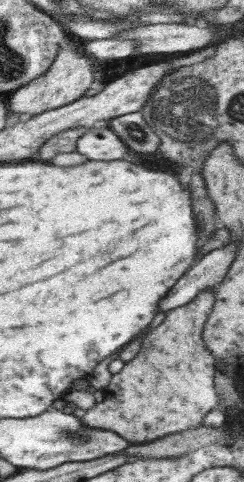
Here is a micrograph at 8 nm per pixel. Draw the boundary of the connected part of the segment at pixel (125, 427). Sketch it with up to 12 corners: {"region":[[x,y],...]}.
{"region":[[207,290],[167,312],[81,413],[133,444],[196,430],[219,401]]}

